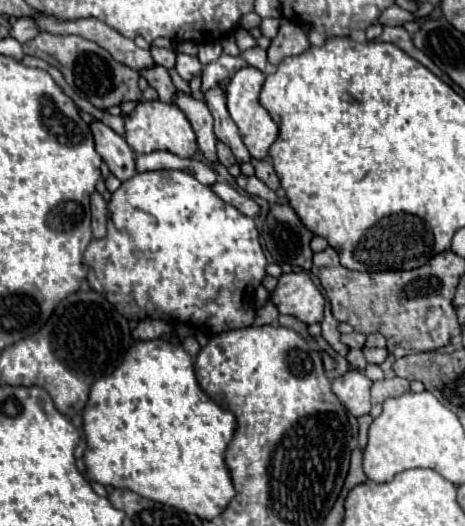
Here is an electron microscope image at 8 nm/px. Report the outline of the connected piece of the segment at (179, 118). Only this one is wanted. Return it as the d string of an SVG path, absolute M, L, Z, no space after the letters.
M146 101L146 103L140 103L132 113L128 113L128 117L124 117L124 121L126 119L128 119L128 123L124 123L124 127L126 127L124 139L132 147L134 153L170 151L170 153L186 159L198 151L192 125L176 105L162 103L162 101Z

